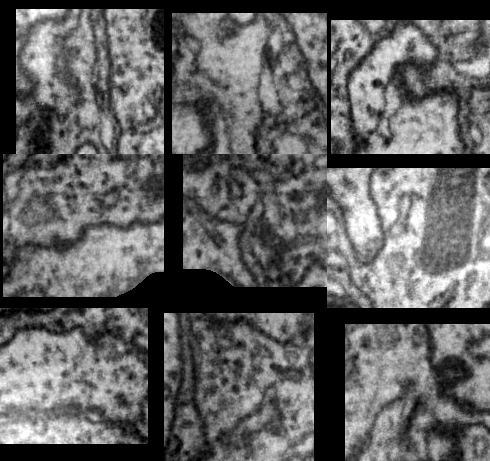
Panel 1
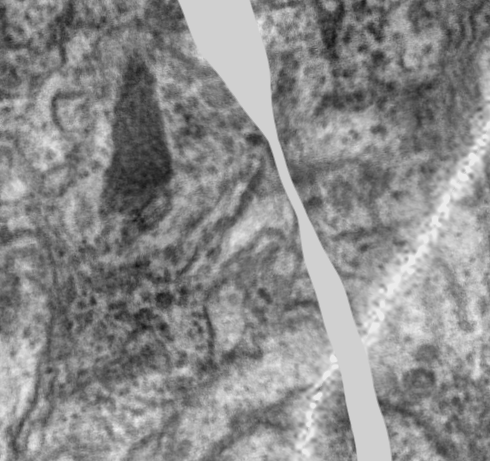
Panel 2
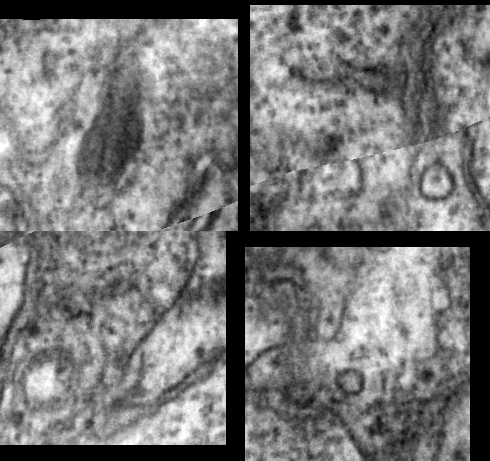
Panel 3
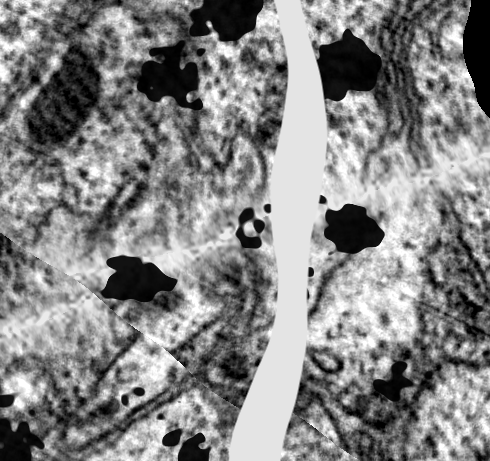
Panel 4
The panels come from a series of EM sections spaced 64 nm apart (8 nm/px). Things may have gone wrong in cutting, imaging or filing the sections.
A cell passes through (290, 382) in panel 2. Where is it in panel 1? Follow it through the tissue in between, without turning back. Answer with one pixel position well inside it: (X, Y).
(424, 140)

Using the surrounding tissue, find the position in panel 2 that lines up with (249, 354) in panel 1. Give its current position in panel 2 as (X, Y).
(119, 283)

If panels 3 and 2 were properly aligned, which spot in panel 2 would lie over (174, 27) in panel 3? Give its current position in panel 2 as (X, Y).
(173, 64)

